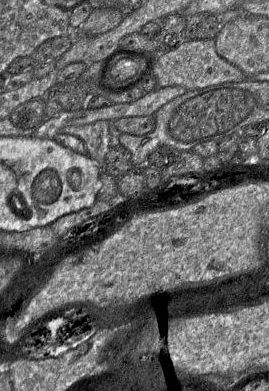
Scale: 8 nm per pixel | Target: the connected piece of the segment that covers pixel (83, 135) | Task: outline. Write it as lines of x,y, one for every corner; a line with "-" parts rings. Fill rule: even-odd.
98,120
80,126
67,126
62,129
62,133
74,135
83,140
87,148
87,155
96,160
104,171
105,158
111,149
109,126
109,121

